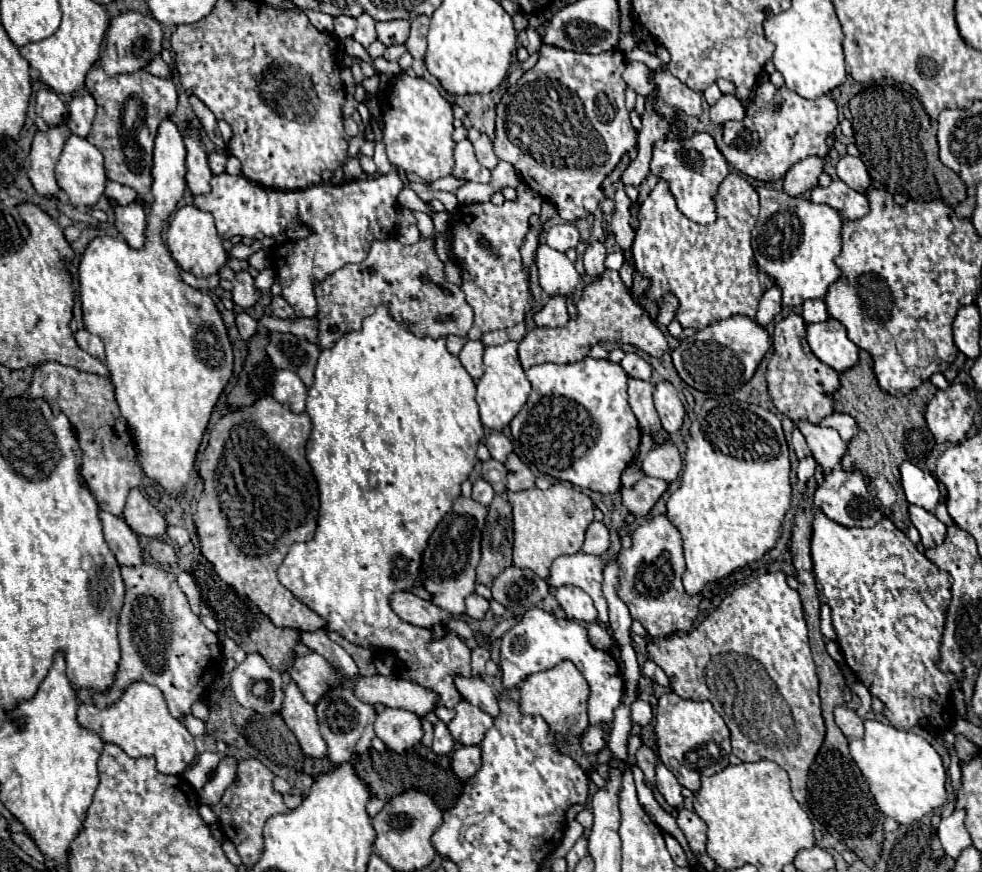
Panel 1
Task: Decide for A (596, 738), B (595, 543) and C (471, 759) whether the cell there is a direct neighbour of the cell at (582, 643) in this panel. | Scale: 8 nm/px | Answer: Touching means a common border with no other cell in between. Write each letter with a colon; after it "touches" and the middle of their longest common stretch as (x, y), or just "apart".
A: touches (601, 726)
B: apart
C: apart

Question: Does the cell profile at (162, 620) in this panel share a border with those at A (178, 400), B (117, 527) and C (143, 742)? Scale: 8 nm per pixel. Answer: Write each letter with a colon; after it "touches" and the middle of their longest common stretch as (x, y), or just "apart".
A: apart
B: touches (131, 565)
C: touches (146, 683)

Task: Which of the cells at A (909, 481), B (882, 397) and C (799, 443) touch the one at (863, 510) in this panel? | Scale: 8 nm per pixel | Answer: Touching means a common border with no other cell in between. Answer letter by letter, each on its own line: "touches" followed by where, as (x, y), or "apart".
A: apart
B: touches (852, 470)
C: apart

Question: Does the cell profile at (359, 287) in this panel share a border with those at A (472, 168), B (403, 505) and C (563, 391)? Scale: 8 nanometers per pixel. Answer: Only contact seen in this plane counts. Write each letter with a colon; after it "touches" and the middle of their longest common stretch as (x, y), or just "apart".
A: apart
B: touches (395, 318)
C: apart

